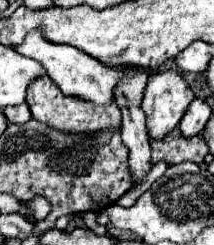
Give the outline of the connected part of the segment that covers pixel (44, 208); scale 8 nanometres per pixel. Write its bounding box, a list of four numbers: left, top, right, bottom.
[30,197,50,219]

